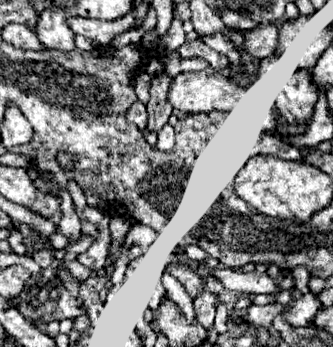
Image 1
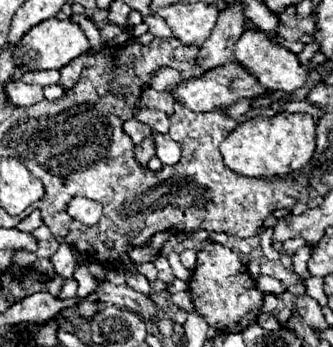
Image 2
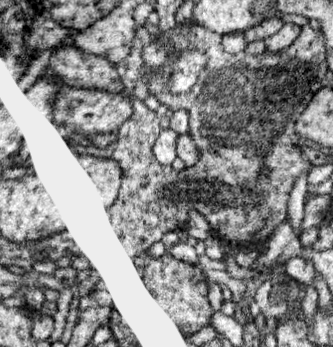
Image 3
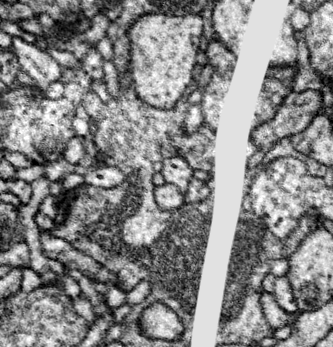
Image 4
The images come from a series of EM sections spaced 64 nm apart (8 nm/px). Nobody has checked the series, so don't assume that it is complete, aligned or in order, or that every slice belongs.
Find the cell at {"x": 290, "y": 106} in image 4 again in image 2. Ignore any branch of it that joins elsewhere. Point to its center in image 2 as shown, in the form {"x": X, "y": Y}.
{"x": 219, "y": 49}

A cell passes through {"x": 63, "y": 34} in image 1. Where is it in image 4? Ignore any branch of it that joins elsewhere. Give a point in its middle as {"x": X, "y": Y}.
{"x": 276, "y": 318}

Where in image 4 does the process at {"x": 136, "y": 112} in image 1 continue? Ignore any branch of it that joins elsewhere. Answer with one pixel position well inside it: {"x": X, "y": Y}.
{"x": 198, "y": 190}

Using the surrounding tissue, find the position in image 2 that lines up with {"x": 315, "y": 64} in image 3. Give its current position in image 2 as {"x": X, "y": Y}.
{"x": 6, "y": 132}

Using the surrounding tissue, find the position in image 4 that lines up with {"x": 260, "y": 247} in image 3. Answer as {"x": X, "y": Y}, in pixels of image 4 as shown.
{"x": 55, "y": 224}

